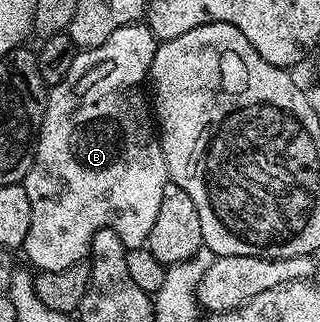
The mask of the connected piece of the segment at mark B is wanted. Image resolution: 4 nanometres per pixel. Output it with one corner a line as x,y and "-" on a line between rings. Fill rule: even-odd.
130,23
128,27
117,29
117,33
113,33
113,37
109,37
109,41
96,47
80,50
76,54
67,76
55,87
50,88
47,108
43,114
43,123
39,126
39,137
35,144
35,159
31,162
31,168
25,180
31,220
29,221
29,233
25,237
21,251
22,254
27,254
32,268
39,271
52,271
53,269
65,269
74,263
84,262
88,258
93,237
102,227
113,228
121,237
123,244
129,249
146,244
149,233
153,229
153,221
157,221
157,209
161,209
161,193
165,193
165,185
169,182
163,146
159,144
157,127
153,122
153,111
149,106
148,96
145,94
145,84
151,73
151,62
155,56
156,46
157,40
150,27
139,23

